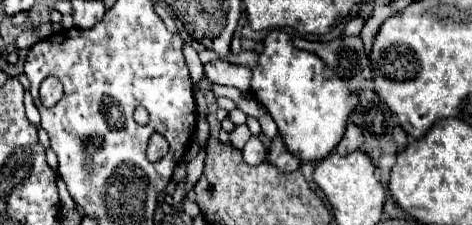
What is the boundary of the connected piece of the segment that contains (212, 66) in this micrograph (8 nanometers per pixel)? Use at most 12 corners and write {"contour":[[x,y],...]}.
{"contour":[[216,59],[204,65],[208,81],[250,93],[252,71]]}

